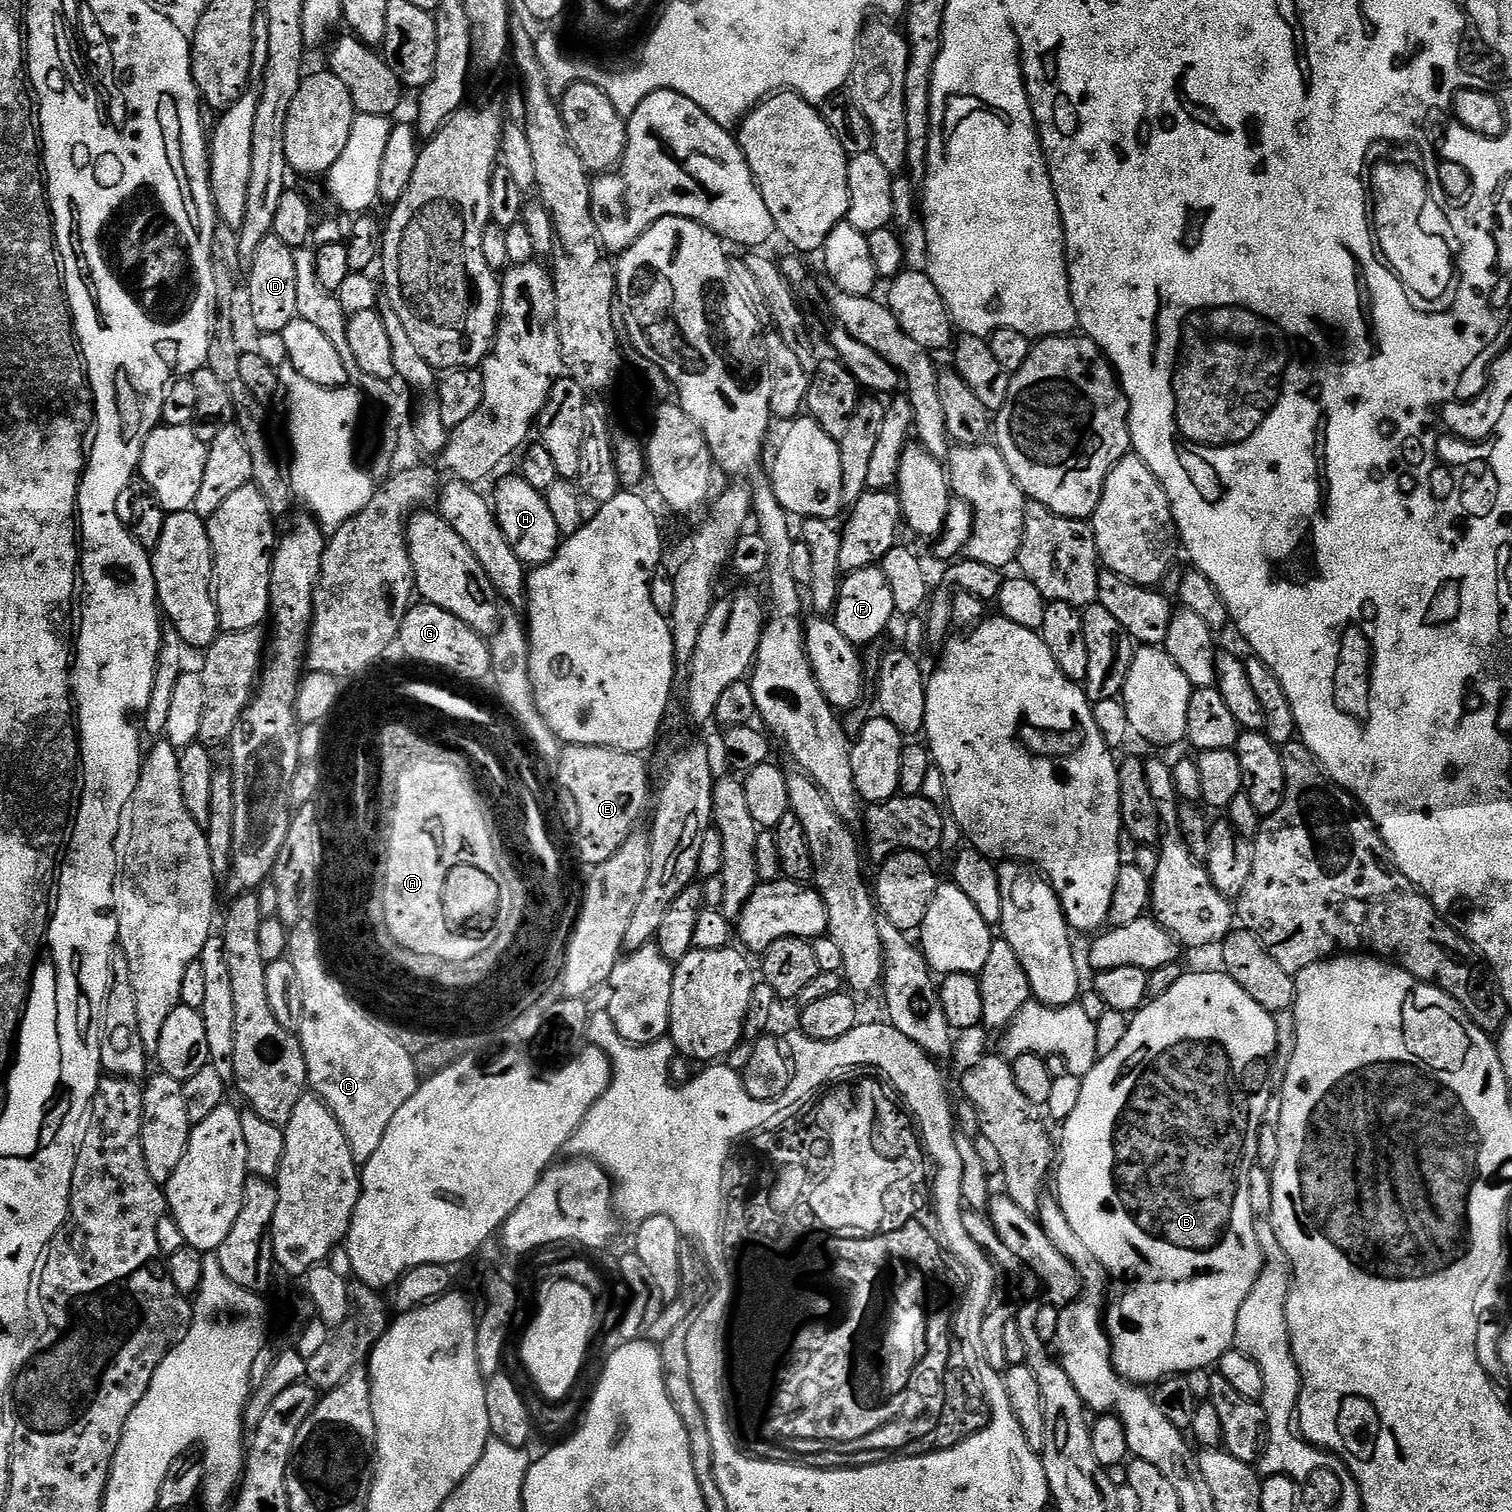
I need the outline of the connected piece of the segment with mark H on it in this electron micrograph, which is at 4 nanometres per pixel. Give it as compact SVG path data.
M523 475L508 476L497 486L494 511L496 521L502 526L502 534L506 534L506 542L510 542L514 554L518 554L525 566L545 564L550 562L550 558L554 558L562 543L560 531L550 514L550 506L544 493L530 486Z

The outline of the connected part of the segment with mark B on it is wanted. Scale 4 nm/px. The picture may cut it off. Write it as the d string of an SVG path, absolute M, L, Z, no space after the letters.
M1189 971L1160 997L1149 999L1144 1007L1129 1019L1126 1038L1122 1038L1121 1044L1118 1045L1118 1050L1113 1050L1110 1054L1099 1057L1094 1067L1090 1070L1090 1074L1082 1077L1082 1095L1078 1098L1078 1106L1074 1106L1074 1114L1070 1114L1070 1118L1062 1121L1064 1133L1061 1134L1060 1140L1058 1136L1058 1167L1054 1172L1054 1180L1056 1176L1054 1195L1060 1201L1062 1210L1066 1214L1066 1222L1070 1222L1070 1227L1074 1230L1074 1234L1082 1240L1086 1250L1090 1250L1090 1254L1094 1254L1094 1258L1100 1264L1101 1269L1105 1273L1109 1272L1116 1279L1116 1288L1120 1293L1117 1294L1116 1301L1112 1305L1109 1303L1106 1308L1107 1336L1111 1340L1112 1362L1117 1374L1136 1385L1152 1386L1161 1380L1168 1379L1170 1376L1187 1374L1199 1368L1211 1369L1222 1358L1222 1354L1230 1351L1236 1340L1238 1314L1244 1303L1248 1301L1248 1295L1257 1287L1256 1275L1260 1272L1260 1240L1256 1237L1258 1220L1257 1217L1252 1215L1250 1210L1250 1178L1254 1175L1254 1169L1257 1167L1255 1144L1258 1142L1259 1128L1266 1122L1267 1116L1264 1115L1268 1112L1267 1088L1270 1086L1269 1076L1275 1055L1276 1036L1273 1013L1266 1011L1262 1006L1258 1006L1258 1002L1254 1002L1254 998L1250 998L1250 994L1246 994L1246 990L1242 990L1242 986L1238 986L1238 982L1234 982L1223 971L1192 973Z

